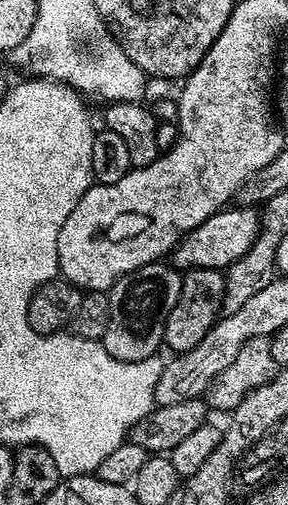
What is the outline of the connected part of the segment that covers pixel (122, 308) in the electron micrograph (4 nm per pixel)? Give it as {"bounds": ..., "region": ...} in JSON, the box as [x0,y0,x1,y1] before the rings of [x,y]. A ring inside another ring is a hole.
{"bounds":[101,260,183,362],"region":[[[163,260],[150,262],[119,279],[113,294],[109,328],[101,339],[111,358],[119,362],[140,362],[160,353],[165,324],[173,304],[177,304],[181,296],[183,283],[183,274],[174,265],[165,263]]]}

